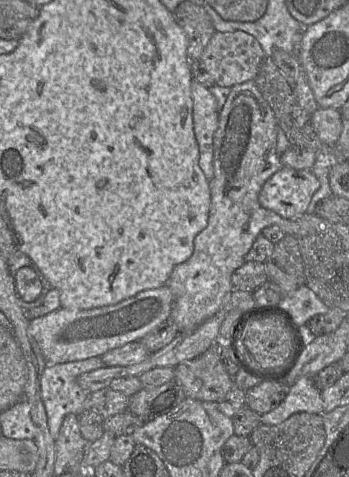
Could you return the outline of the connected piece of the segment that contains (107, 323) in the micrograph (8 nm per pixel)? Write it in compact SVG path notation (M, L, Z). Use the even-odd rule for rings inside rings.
M167 285L139 292L117 304L92 309L62 308L30 320L28 334L36 341L48 365L101 357L109 350L142 337L170 320L174 303Z

